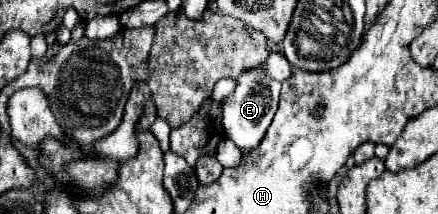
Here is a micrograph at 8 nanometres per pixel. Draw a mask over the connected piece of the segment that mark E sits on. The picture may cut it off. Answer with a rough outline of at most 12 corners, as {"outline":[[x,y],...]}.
{"outline":[[263,68],[243,72],[223,104],[239,150],[265,138],[281,84]]}

